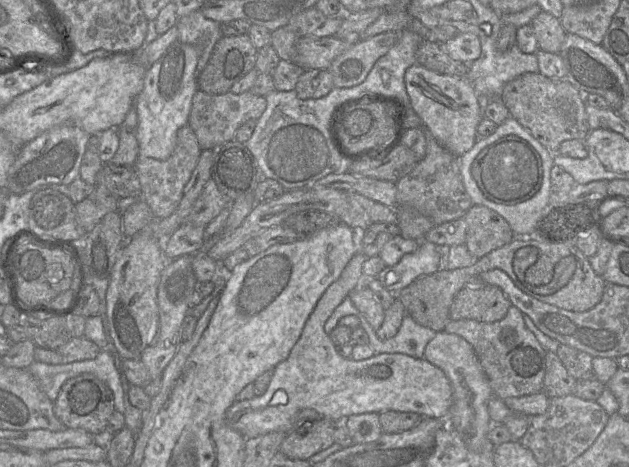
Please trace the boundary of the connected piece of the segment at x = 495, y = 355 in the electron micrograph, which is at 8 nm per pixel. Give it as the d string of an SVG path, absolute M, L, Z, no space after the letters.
M514 305L499 321L450 320L444 332L457 334L473 346L492 391L498 398L505 400L543 391L547 351L526 326L521 310Z

